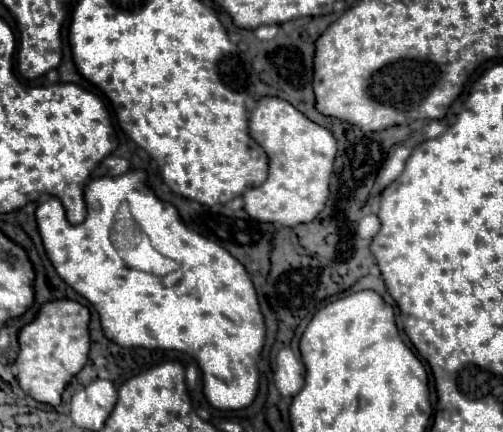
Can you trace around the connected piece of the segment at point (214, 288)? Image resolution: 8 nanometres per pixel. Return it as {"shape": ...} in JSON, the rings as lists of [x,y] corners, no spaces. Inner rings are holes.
{"shape":[[[128,172],[116,178],[102,176],[88,182],[84,188],[88,216],[78,226],[68,224],[58,198],[52,196],[46,202],[42,202],[36,208],[36,222],[38,222],[38,232],[42,236],[42,244],[48,254],[48,260],[56,268],[58,276],[94,306],[94,310],[100,316],[102,332],[108,340],[128,348],[142,346],[142,348],[164,348],[164,350],[186,352],[202,368],[202,392],[214,408],[218,410],[246,408],[256,398],[256,392],[258,392],[256,356],[260,354],[264,346],[264,334],[266,334],[264,316],[258,306],[254,284],[248,272],[244,270],[244,266],[236,258],[232,258],[230,252],[226,252],[216,242],[182,226],[176,208],[170,206],[168,202],[158,200],[154,192],[146,188],[144,178],[146,178],[144,172]]]}

